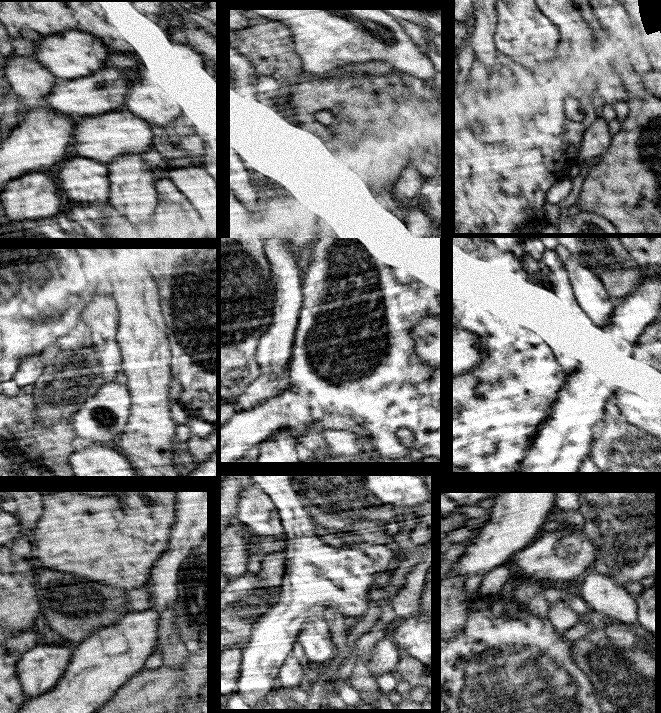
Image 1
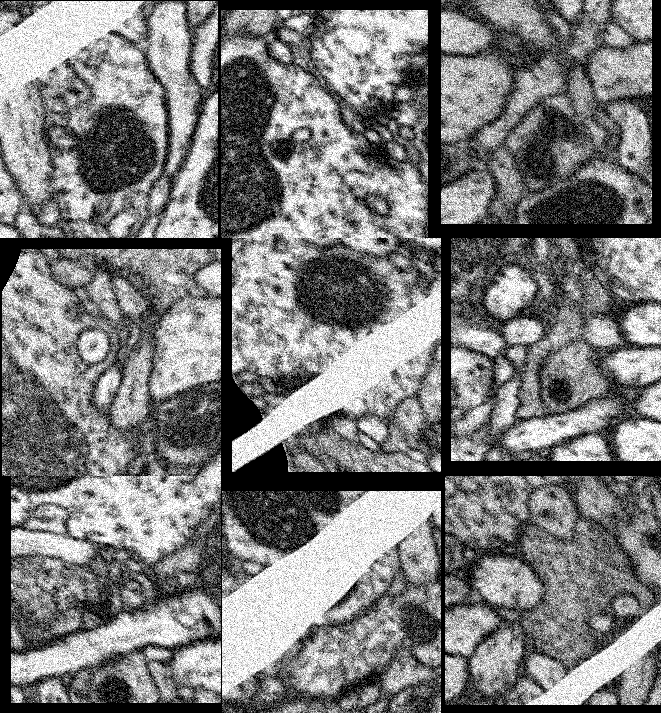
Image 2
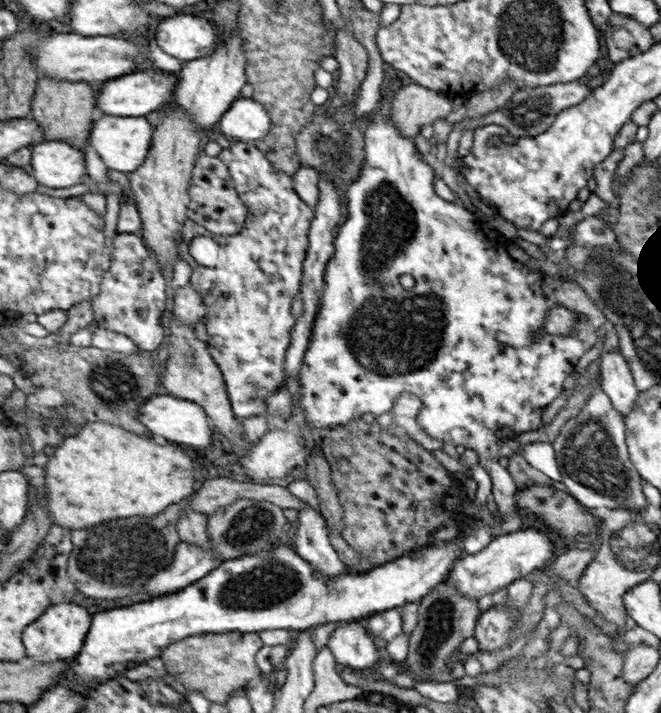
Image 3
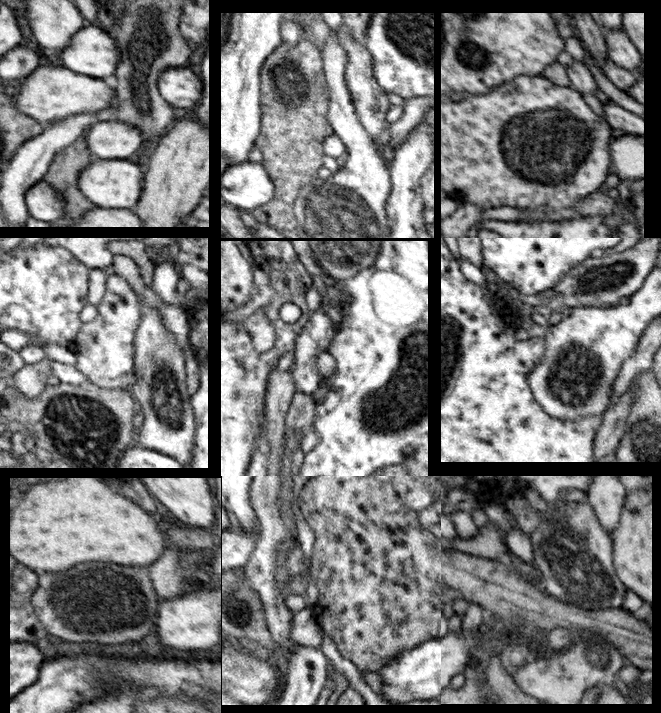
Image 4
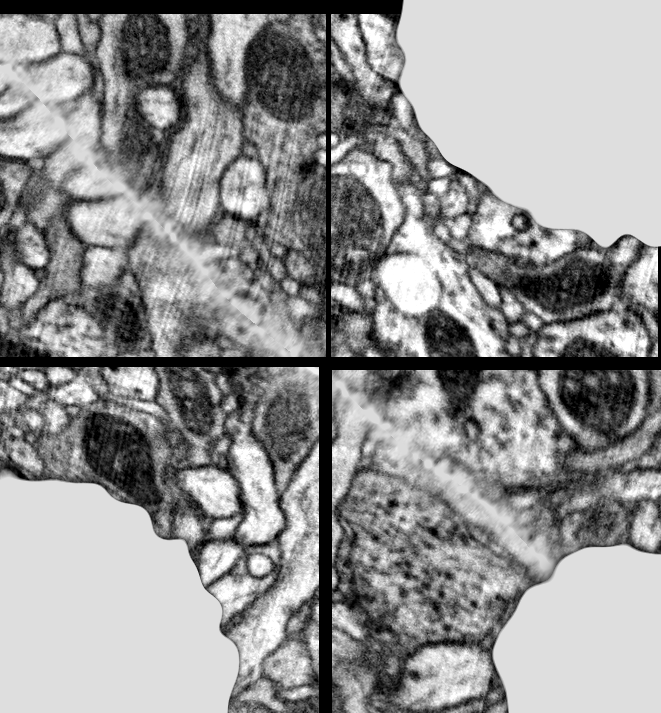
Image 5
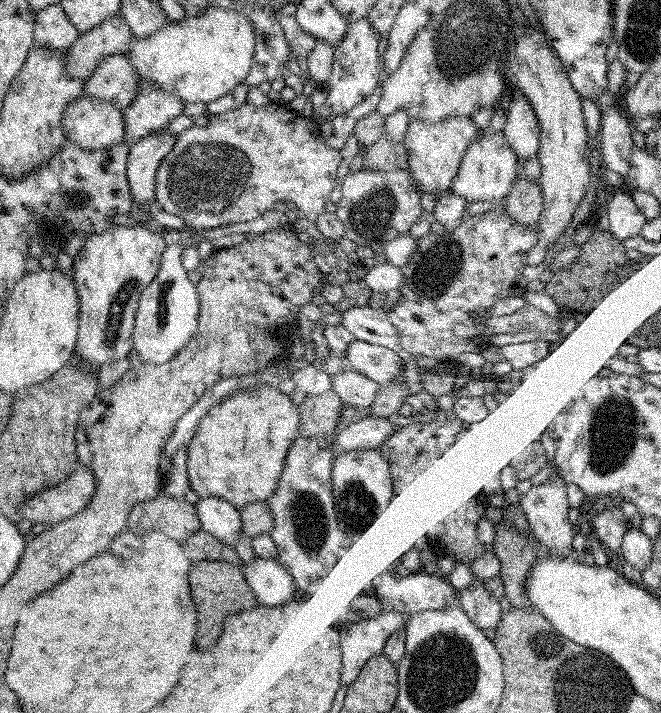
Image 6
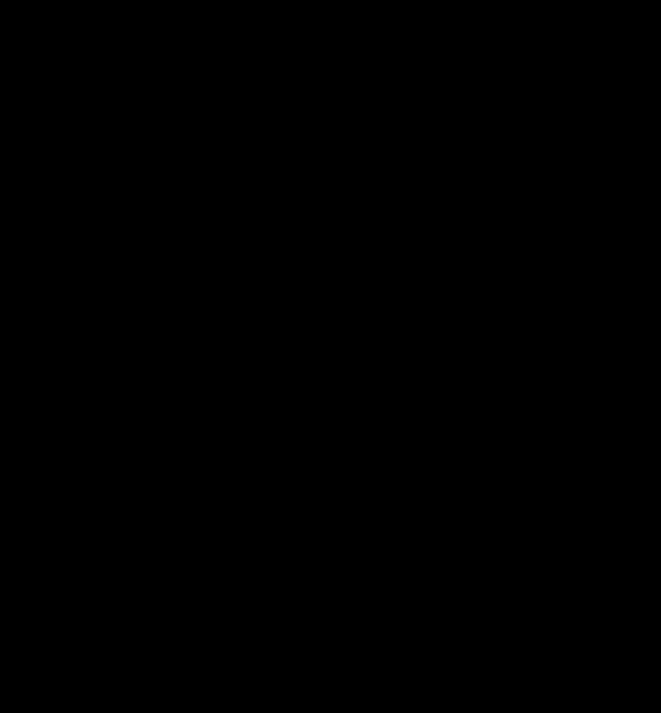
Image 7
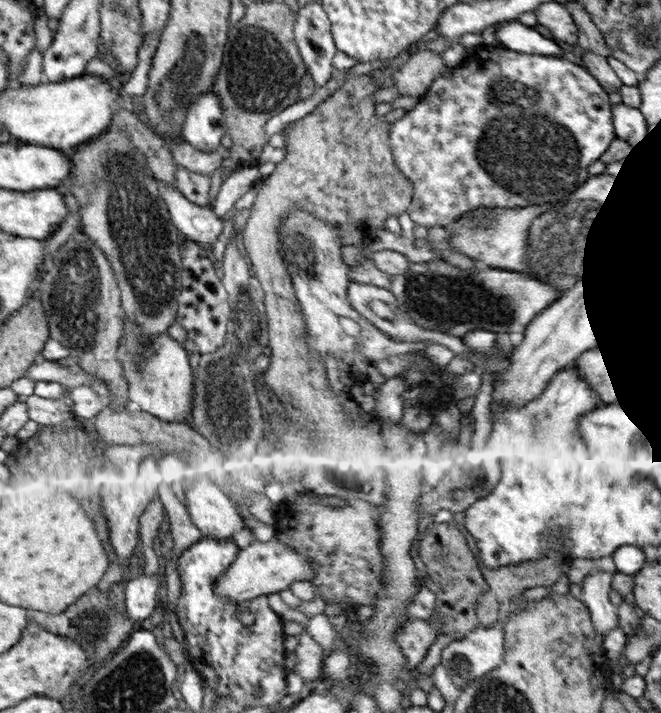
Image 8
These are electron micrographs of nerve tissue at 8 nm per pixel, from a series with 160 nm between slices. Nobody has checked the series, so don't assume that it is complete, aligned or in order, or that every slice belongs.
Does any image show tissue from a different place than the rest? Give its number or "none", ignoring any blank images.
6

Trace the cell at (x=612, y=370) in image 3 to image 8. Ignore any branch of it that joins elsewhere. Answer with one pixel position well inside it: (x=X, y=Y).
(x=595, y=591)

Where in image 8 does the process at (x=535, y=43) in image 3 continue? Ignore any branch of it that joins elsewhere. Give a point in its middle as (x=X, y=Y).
(x=465, y=149)

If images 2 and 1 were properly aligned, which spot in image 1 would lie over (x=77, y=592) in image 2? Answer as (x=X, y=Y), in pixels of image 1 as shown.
(x=381, y=537)

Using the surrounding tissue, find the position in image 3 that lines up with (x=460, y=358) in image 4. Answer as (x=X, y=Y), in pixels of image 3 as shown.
(x=464, y=300)

